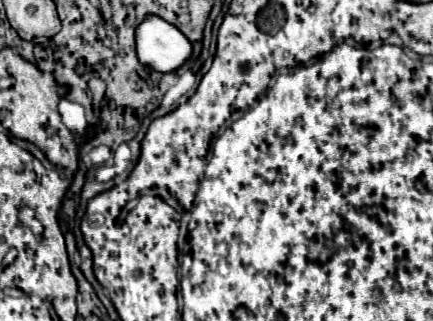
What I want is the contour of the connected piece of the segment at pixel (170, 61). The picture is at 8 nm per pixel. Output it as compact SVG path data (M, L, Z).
M148 16L136 28L136 46L140 62L158 72L176 70L192 52L188 38L176 26L156 16Z

